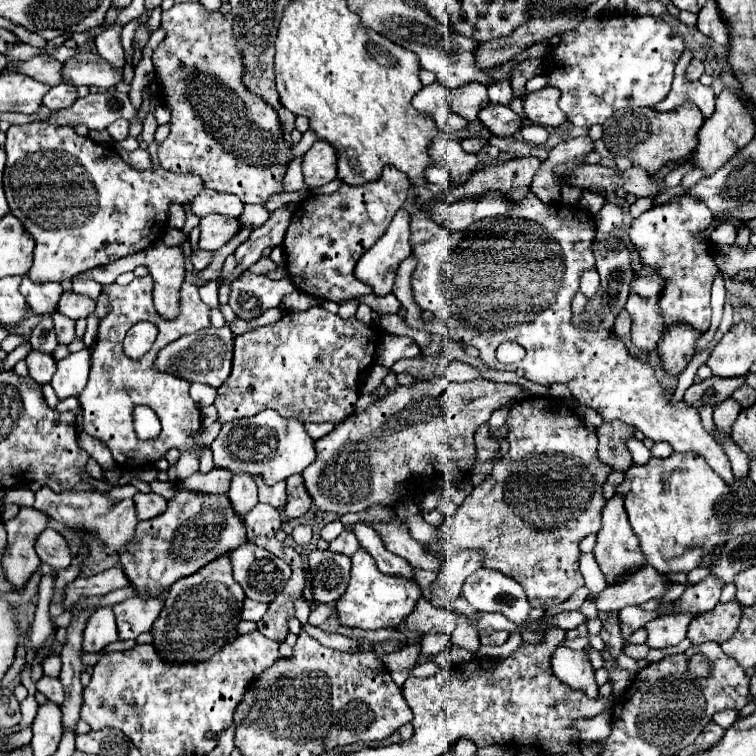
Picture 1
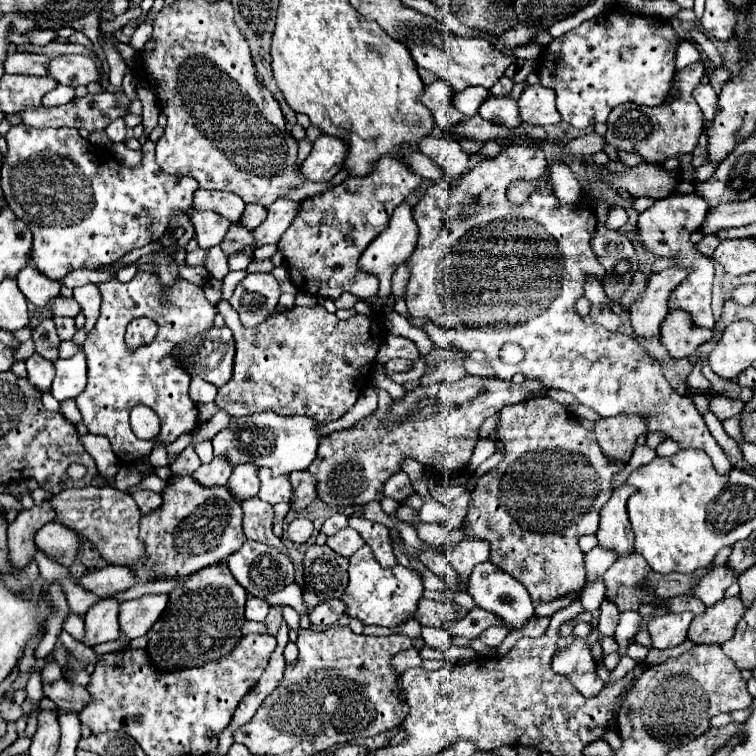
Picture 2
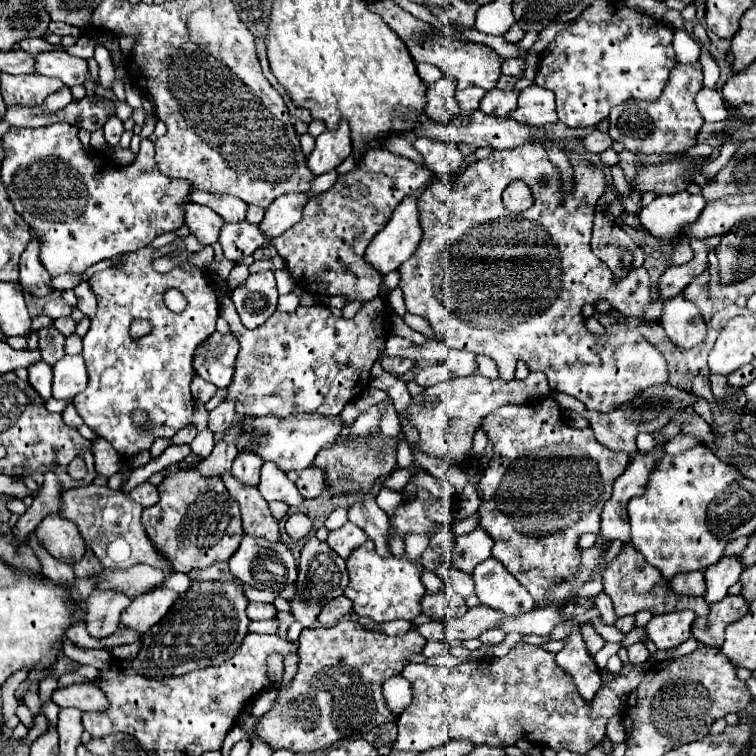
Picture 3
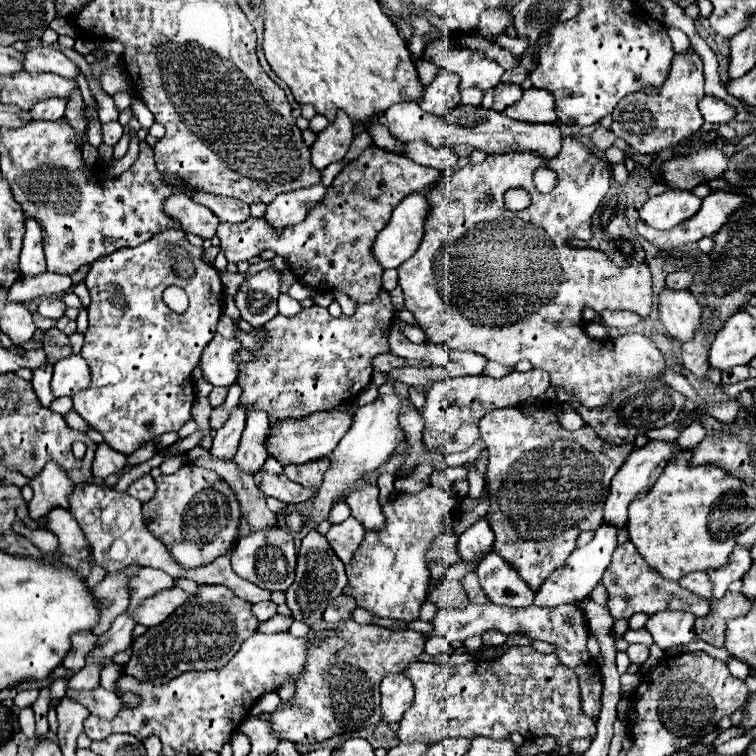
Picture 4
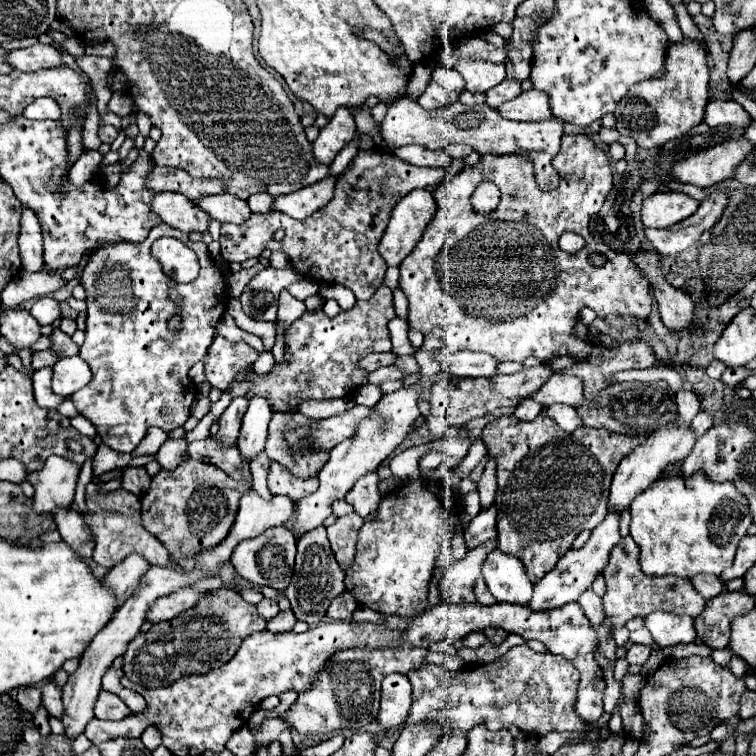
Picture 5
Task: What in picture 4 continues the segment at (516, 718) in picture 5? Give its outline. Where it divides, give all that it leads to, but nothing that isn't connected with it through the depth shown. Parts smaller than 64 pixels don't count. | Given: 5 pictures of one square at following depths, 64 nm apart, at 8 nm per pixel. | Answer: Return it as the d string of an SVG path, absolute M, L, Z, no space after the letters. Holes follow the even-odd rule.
M510 646L498 658L470 660L454 668L416 662L404 674L412 680L416 696L400 720L400 742L436 744L452 736L506 740L518 732L524 738L552 736L558 746L568 746L574 738L596 736L598 720L584 716L580 708L574 670L560 664L556 654L540 654L532 646Z

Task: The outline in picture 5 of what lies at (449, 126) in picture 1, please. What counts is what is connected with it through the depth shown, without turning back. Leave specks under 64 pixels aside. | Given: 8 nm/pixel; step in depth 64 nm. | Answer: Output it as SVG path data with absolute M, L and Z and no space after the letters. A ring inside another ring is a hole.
M438 66L432 74L432 80L424 94L418 98L418 104L428 110L446 108L448 104L454 104L464 90L464 80L458 76L456 70Z

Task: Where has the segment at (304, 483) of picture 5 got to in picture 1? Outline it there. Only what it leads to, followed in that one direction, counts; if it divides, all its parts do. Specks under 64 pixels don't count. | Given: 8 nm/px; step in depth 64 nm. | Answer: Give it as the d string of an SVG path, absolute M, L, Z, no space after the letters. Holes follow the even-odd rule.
M254 476L256 486L258 486L258 500L264 504L270 504L274 508L282 508L286 504L286 484L274 484L274 486L266 486L264 480L260 476Z

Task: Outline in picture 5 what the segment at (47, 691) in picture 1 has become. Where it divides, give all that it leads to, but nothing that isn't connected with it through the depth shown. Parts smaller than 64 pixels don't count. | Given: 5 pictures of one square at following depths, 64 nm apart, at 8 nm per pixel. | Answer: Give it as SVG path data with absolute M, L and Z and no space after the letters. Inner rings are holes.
M100 690L100 700L96 700L96 704L94 704L94 716L96 718L100 718L100 720L122 720L128 714L130 714L128 706L116 694Z

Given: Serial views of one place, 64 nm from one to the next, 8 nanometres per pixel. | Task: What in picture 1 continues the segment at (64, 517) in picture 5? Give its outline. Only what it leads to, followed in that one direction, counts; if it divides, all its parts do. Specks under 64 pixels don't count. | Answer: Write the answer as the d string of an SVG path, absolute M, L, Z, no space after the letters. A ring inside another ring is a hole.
M46 528L40 532L40 536L36 540L36 552L38 552L40 560L44 564L52 566L56 572L68 568L72 562L72 554L70 554L66 540L52 528Z

